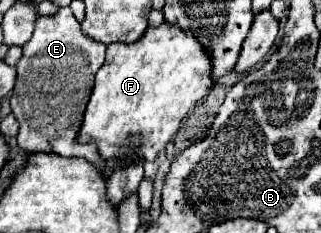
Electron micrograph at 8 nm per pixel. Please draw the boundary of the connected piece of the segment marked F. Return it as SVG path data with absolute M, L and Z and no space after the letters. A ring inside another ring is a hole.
M163 23L159 27L149 27L137 43L107 45L107 59L95 75L95 87L85 109L81 131L77 135L79 143L93 143L97 147L99 157L105 163L105 167L101 169L101 177L109 179L109 175L113 175L115 159L117 159L117 167L155 161L157 155L175 137L181 119L203 97L207 97L209 89L213 87L209 71L211 71L209 55L197 43L197 39L187 31L181 31L179 27L169 23Z

